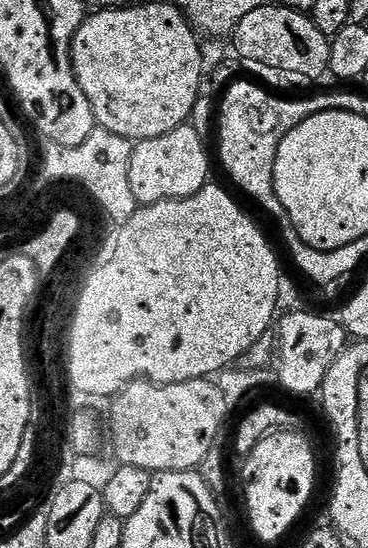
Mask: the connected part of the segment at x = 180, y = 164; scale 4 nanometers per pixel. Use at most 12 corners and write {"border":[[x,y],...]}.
{"border":[[184,125],[134,144],[129,184],[139,205],[188,199],[211,159]]}

